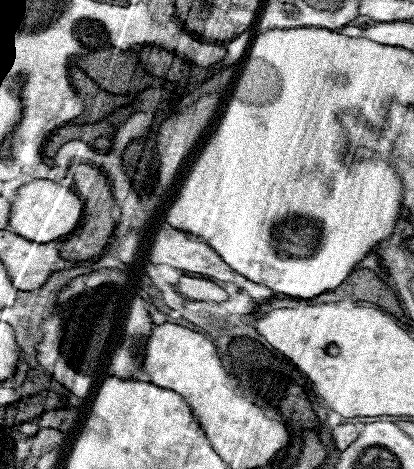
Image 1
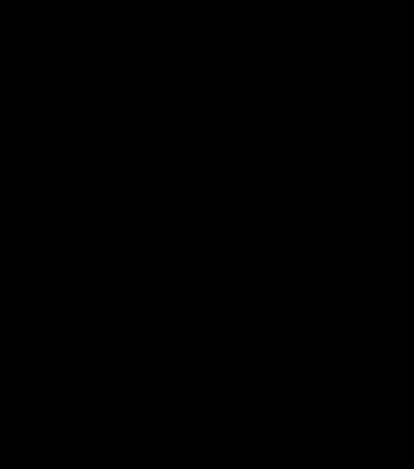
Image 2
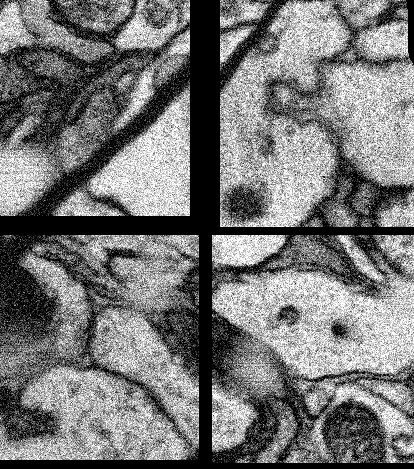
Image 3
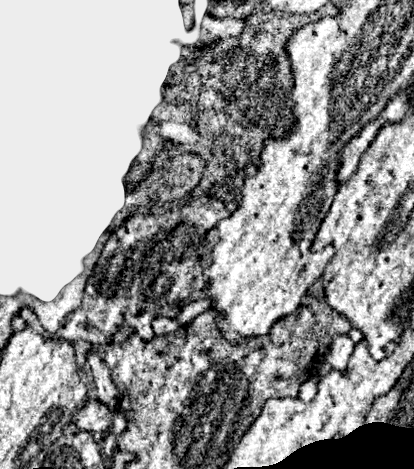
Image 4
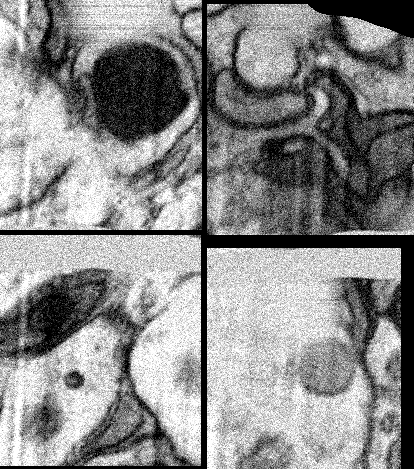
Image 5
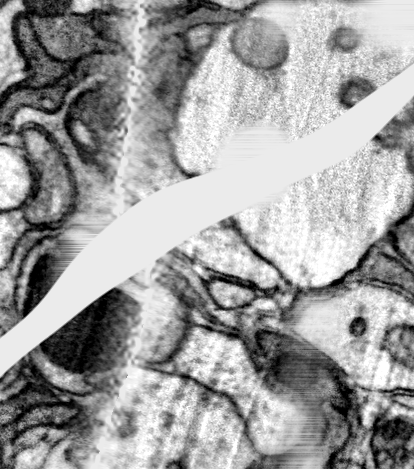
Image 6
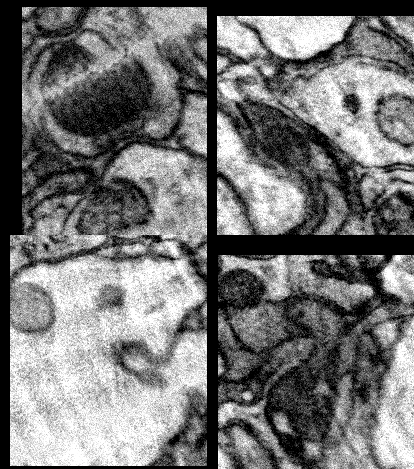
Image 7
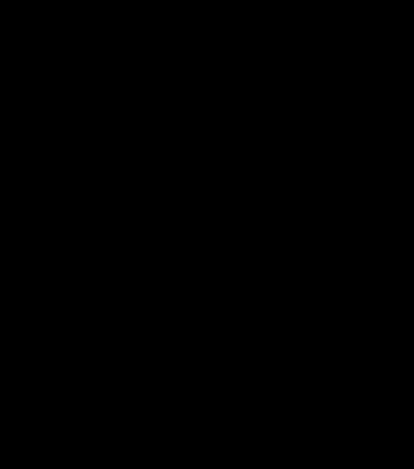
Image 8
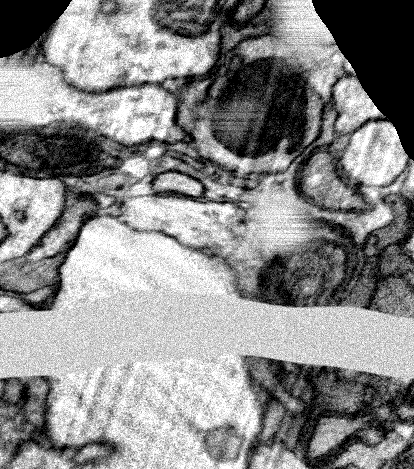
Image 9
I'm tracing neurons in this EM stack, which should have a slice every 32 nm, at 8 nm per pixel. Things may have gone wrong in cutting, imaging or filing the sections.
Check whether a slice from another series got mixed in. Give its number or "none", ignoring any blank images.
4

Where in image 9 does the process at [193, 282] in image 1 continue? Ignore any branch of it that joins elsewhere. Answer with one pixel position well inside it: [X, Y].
[175, 181]

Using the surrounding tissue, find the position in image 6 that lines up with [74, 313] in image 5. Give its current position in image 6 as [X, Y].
[292, 349]

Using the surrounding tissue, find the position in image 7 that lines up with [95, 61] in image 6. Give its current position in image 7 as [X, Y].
[291, 348]

